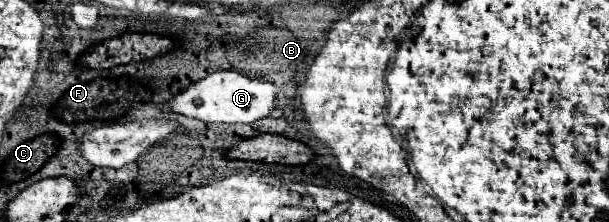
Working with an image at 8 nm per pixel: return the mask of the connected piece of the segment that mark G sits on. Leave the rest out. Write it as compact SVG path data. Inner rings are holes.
M223 70L215 72L189 88L185 88L181 94L177 94L171 100L171 110L185 114L189 118L199 118L203 122L257 122L267 118L275 110L277 100L277 86L273 82L265 82L259 78L249 78L239 72Z

